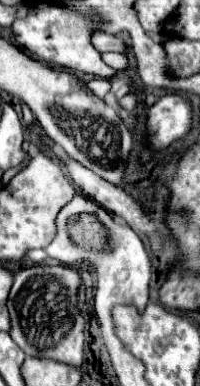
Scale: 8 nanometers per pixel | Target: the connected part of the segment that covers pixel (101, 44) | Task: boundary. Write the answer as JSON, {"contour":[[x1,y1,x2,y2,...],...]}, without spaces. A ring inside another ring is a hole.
{"contour":[[99,31,91,35,91,45,93,45,99,53,103,53,103,51,125,53,125,51,127,51,127,47,123,47,123,41,119,41,117,37,109,37,109,35,105,35,105,33,99,33]]}

